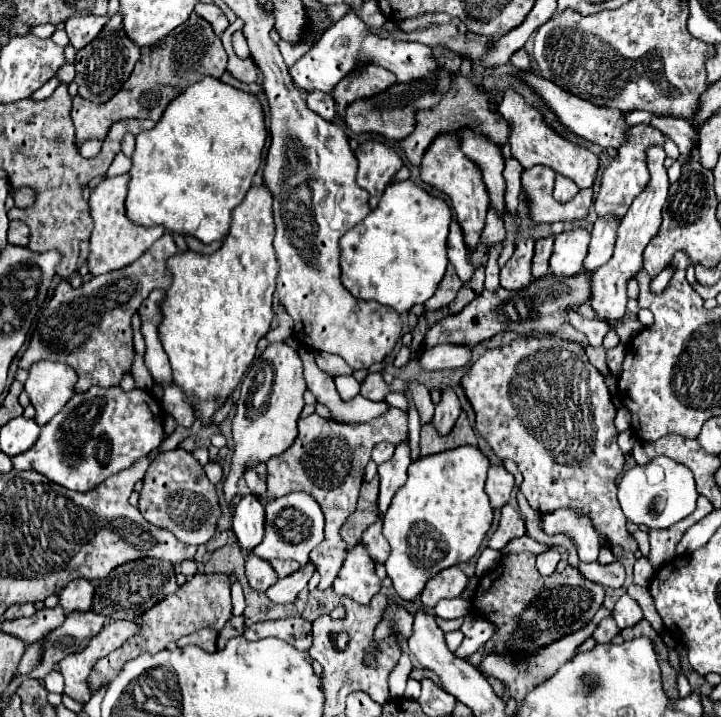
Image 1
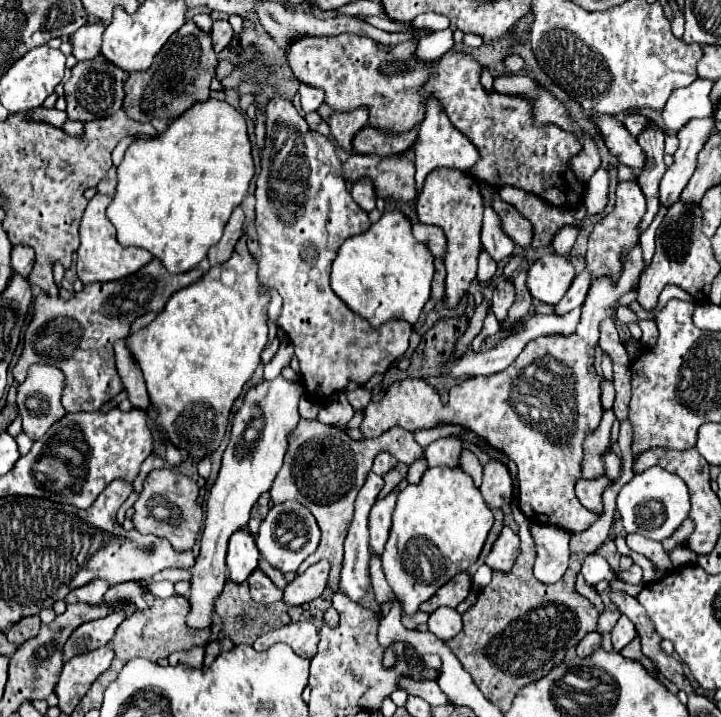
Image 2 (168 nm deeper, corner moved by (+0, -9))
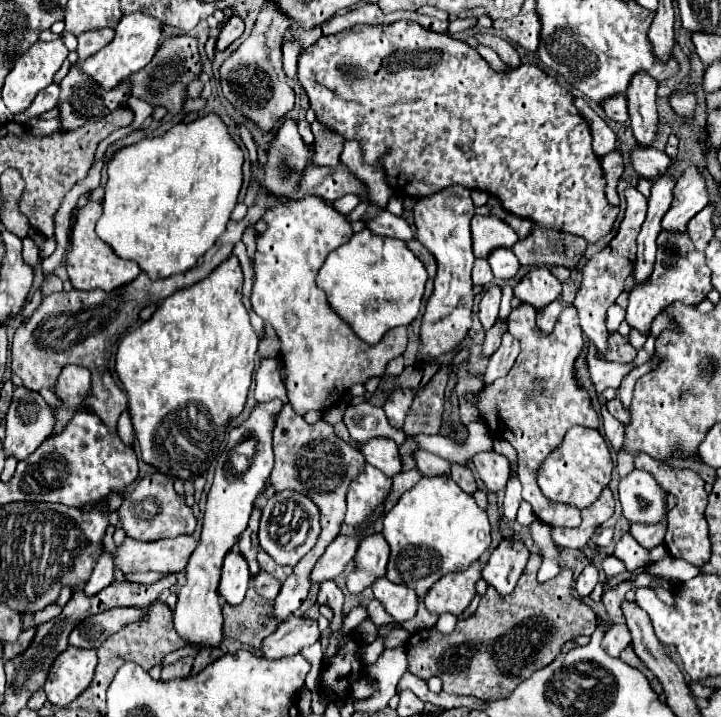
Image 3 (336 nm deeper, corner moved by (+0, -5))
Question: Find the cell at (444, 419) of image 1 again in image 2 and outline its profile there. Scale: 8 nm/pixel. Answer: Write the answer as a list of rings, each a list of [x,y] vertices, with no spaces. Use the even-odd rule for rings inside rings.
[[[440,438],[426,448],[428,466],[458,468],[460,454],[462,454],[462,442],[458,438]]]

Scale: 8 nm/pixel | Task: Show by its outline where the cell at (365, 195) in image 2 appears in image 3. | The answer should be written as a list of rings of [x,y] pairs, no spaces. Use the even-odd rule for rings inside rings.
[[[346,194],[344,198],[340,198],[340,200],[336,200],[334,202],[334,208],[338,208],[338,212],[352,212],[356,206],[358,206],[358,202],[360,202],[360,196],[356,196],[356,194]]]

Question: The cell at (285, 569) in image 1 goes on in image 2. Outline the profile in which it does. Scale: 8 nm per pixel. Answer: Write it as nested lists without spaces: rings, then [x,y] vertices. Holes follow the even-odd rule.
[[[264,558],[258,560],[258,568],[260,568],[260,570],[262,570],[262,572],[264,572],[264,574],[266,574],[266,576],[268,576],[276,586],[278,586],[278,588],[286,588],[286,586],[288,586],[288,578],[286,578],[280,570],[272,568]]]

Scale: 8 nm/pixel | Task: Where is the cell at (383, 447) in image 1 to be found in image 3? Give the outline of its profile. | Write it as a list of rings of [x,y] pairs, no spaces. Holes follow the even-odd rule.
[[[370,438],[360,446],[360,452],[364,454],[366,462],[372,464],[374,468],[382,470],[386,476],[396,476],[400,472],[400,456],[398,456],[398,446],[390,438]]]

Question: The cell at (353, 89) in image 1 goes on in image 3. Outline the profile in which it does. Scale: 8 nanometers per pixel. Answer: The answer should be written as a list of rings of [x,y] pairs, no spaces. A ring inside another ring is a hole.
[[[312,122],[314,132],[314,156],[312,164],[318,166],[336,166],[340,162],[340,154],[344,150],[344,138],[342,134],[336,134],[332,130],[326,130],[322,122]]]

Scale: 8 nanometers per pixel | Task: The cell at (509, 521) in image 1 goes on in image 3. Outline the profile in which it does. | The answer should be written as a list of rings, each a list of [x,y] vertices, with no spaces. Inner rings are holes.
[[[504,538],[498,548],[490,554],[488,564],[482,570],[482,576],[490,586],[498,590],[498,594],[506,596],[514,590],[526,562],[528,562],[528,548],[524,542],[514,542],[512,538]]]

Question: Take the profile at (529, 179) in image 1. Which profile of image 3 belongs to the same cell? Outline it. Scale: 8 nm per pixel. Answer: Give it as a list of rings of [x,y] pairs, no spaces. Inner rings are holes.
[[[494,214],[474,216],[472,218],[472,248],[476,258],[486,258],[490,250],[506,246],[512,248],[518,242],[518,234],[510,224],[500,220]]]

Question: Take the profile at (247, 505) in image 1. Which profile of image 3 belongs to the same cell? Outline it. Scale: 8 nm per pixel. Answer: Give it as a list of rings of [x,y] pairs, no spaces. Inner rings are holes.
[[[230,550],[224,558],[222,578],[220,578],[220,596],[228,604],[242,602],[250,584],[250,570],[246,558],[238,550]]]

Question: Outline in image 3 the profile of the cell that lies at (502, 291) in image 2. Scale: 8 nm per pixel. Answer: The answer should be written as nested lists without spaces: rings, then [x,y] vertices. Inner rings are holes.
[[[490,286],[486,292],[484,292],[484,298],[480,302],[480,322],[482,326],[488,330],[494,326],[494,322],[498,320],[498,310],[500,310],[500,298],[502,298],[502,290],[500,286]]]

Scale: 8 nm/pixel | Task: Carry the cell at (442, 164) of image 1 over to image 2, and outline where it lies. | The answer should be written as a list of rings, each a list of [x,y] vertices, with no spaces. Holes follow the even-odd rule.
[[[438,168],[428,174],[422,194],[416,200],[416,214],[422,224],[440,226],[446,236],[446,254],[444,254],[444,266],[446,266],[444,304],[446,308],[456,308],[462,296],[468,294],[470,282],[476,278],[476,260],[482,250],[480,246],[482,212],[484,212],[482,192],[480,192],[480,186],[472,178],[464,176],[460,170],[450,170],[450,168]]]

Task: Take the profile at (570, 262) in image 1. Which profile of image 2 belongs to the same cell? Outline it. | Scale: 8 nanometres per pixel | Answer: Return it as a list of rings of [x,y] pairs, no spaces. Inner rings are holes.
[[[544,254],[528,268],[526,288],[534,300],[544,304],[558,304],[570,288],[572,280],[574,266],[566,258],[558,254]]]

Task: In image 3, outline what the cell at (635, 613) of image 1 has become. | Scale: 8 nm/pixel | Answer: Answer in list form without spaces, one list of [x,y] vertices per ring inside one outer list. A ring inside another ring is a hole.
[[[614,624],[602,638],[602,648],[606,648],[606,652],[610,656],[620,656],[620,652],[630,644],[632,636],[626,624]]]

